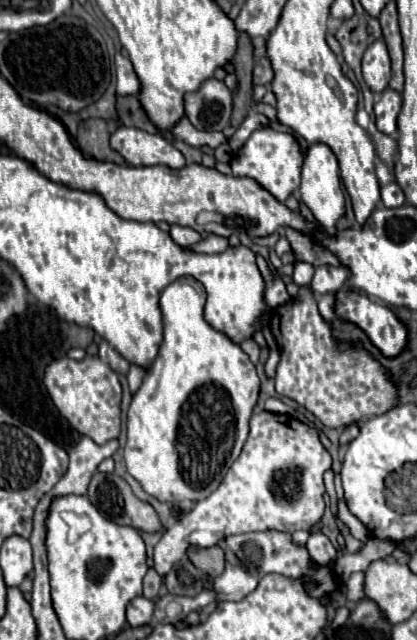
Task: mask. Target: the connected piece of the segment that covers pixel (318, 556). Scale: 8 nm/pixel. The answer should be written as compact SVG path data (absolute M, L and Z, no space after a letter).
M321 531L311 533L305 547L311 555L311 561L317 565L333 565L337 559L337 549L331 545L331 541Z

